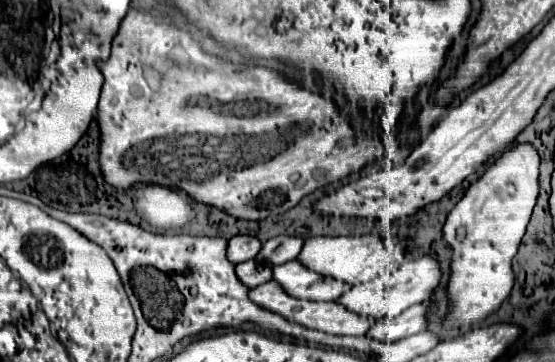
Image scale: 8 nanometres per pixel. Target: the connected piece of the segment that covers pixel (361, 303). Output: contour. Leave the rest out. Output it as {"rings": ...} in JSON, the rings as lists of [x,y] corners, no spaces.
{"rings":[[[421,255],[419,259],[407,261],[397,269],[381,273],[377,279],[373,279],[369,283],[355,285],[345,295],[341,295],[337,301],[341,305],[345,305],[347,309],[359,313],[359,315],[367,315],[367,317],[375,317],[375,319],[397,317],[407,307],[427,301],[433,295],[433,291],[437,289],[439,281],[441,281],[441,265],[439,265],[439,261],[433,255]]]}

